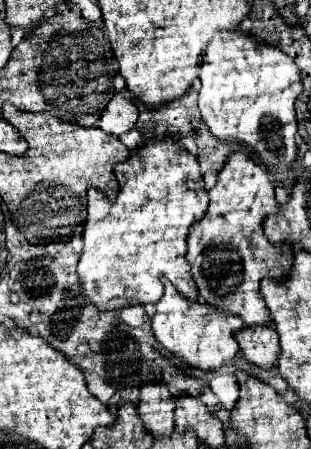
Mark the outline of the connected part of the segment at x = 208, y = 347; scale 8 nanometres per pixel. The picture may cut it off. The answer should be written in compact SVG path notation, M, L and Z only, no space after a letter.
M162 279L162 283L164 295L154 305L156 313L152 317L154 337L176 357L202 371L214 371L224 363L234 361L240 353L238 341L234 341L234 331L242 327L242 321L238 321L238 317L232 317L232 313L218 313L218 309L210 309L202 297L196 301L182 297L182 293L178 293L178 289L168 279Z

